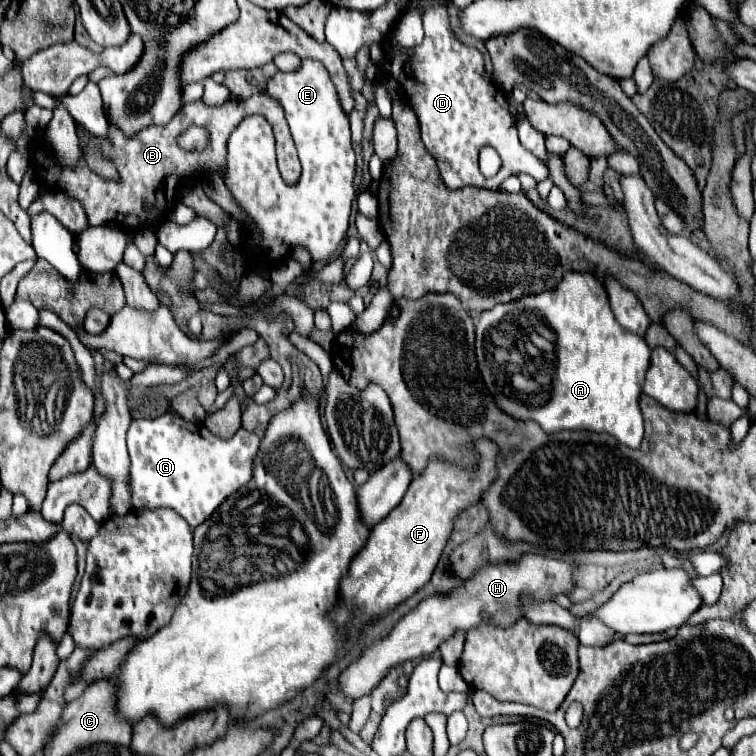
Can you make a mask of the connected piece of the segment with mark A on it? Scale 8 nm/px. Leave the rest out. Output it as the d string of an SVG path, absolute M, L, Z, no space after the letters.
M568 272L554 290L536 296L524 296L516 302L498 304L492 310L482 312L476 322L474 352L478 370L484 370L482 380L486 390L492 396L504 396L504 412L508 416L518 420L536 420L548 434L562 430L606 432L628 448L640 448L644 437L644 420L638 408L638 394L642 392L650 348L640 336L624 330L616 322L608 304L608 296L592 274Z

